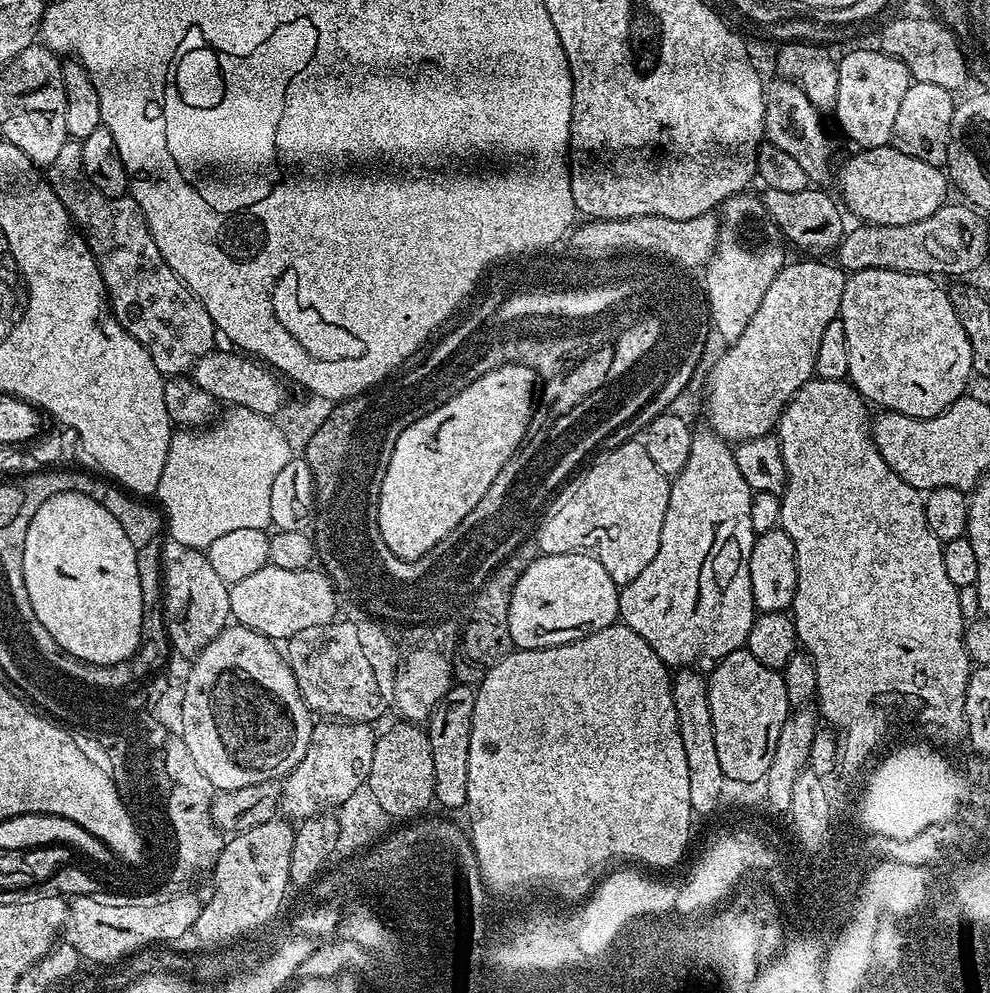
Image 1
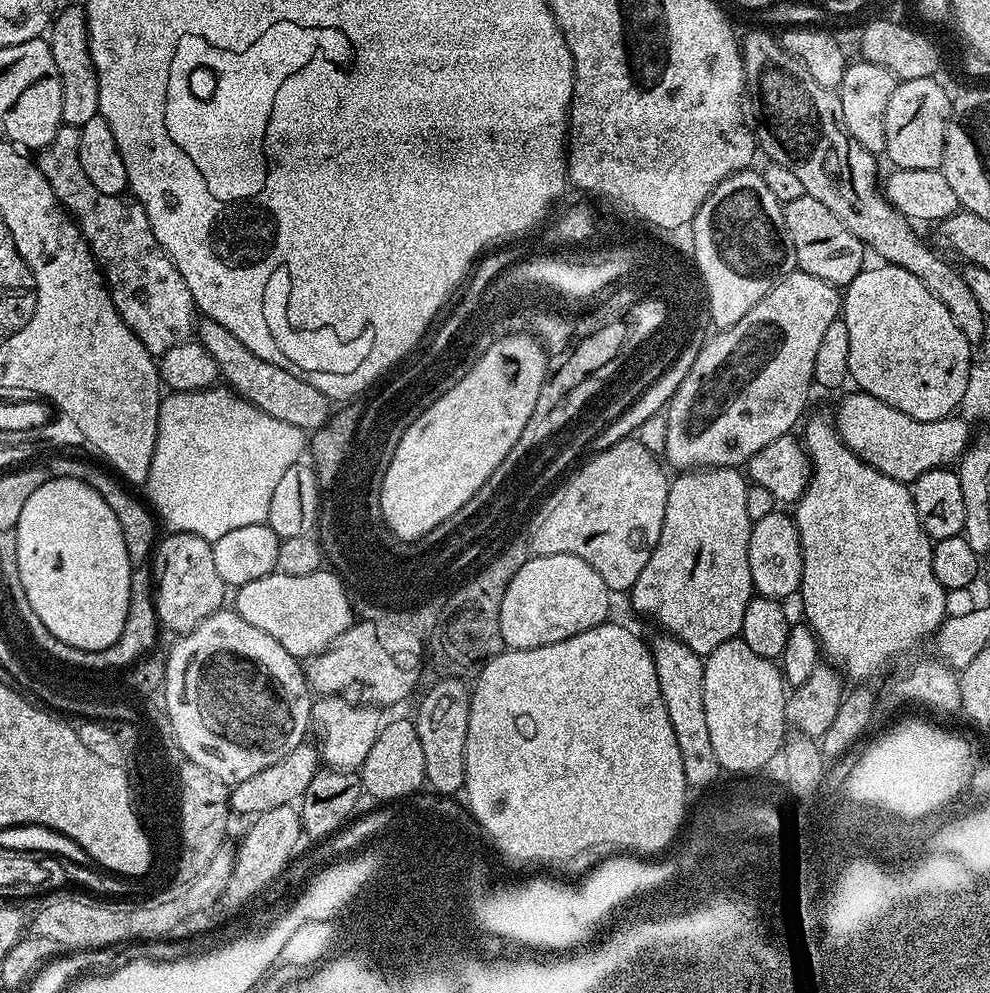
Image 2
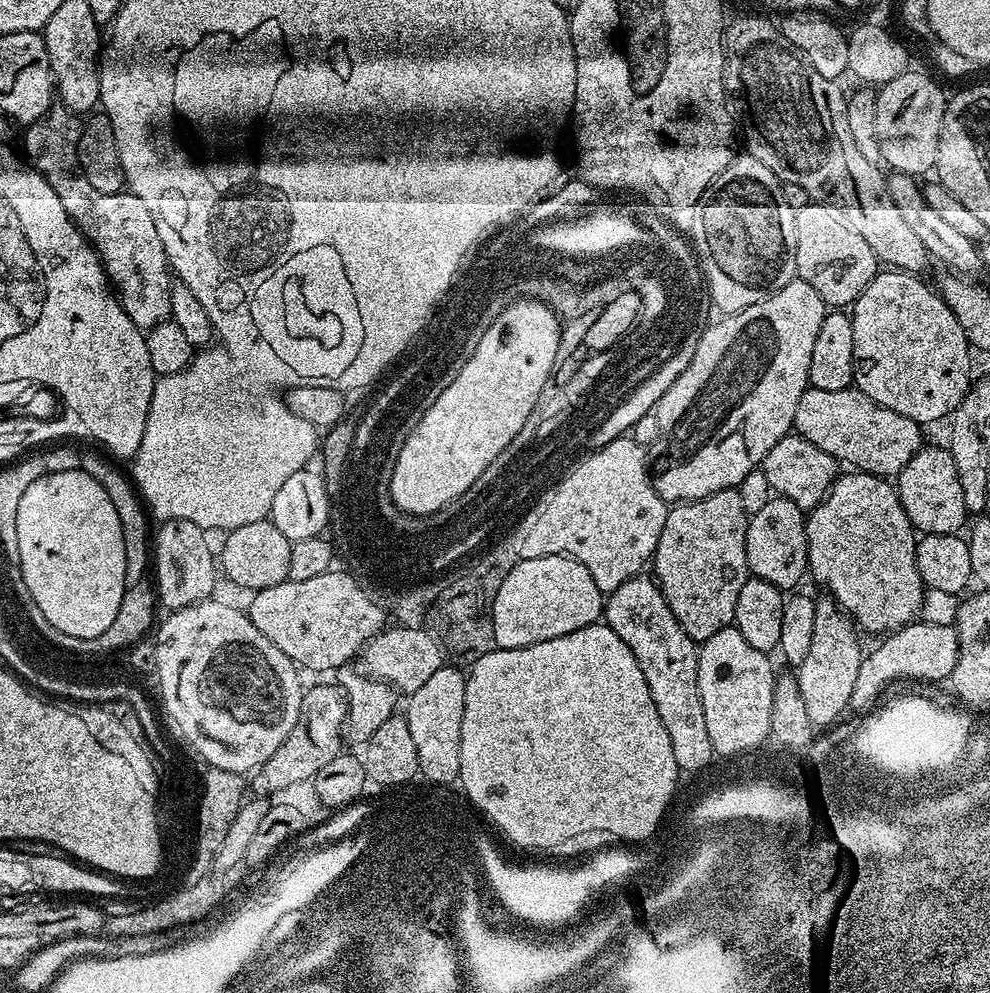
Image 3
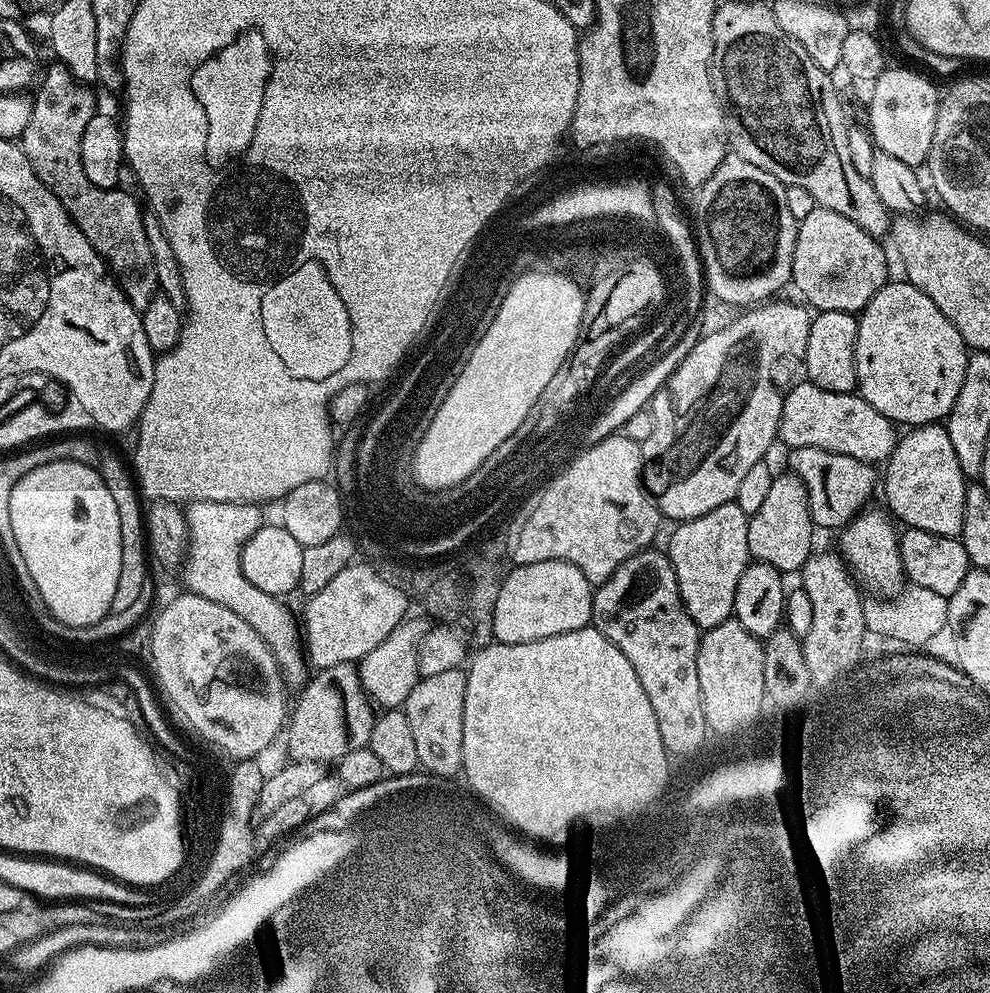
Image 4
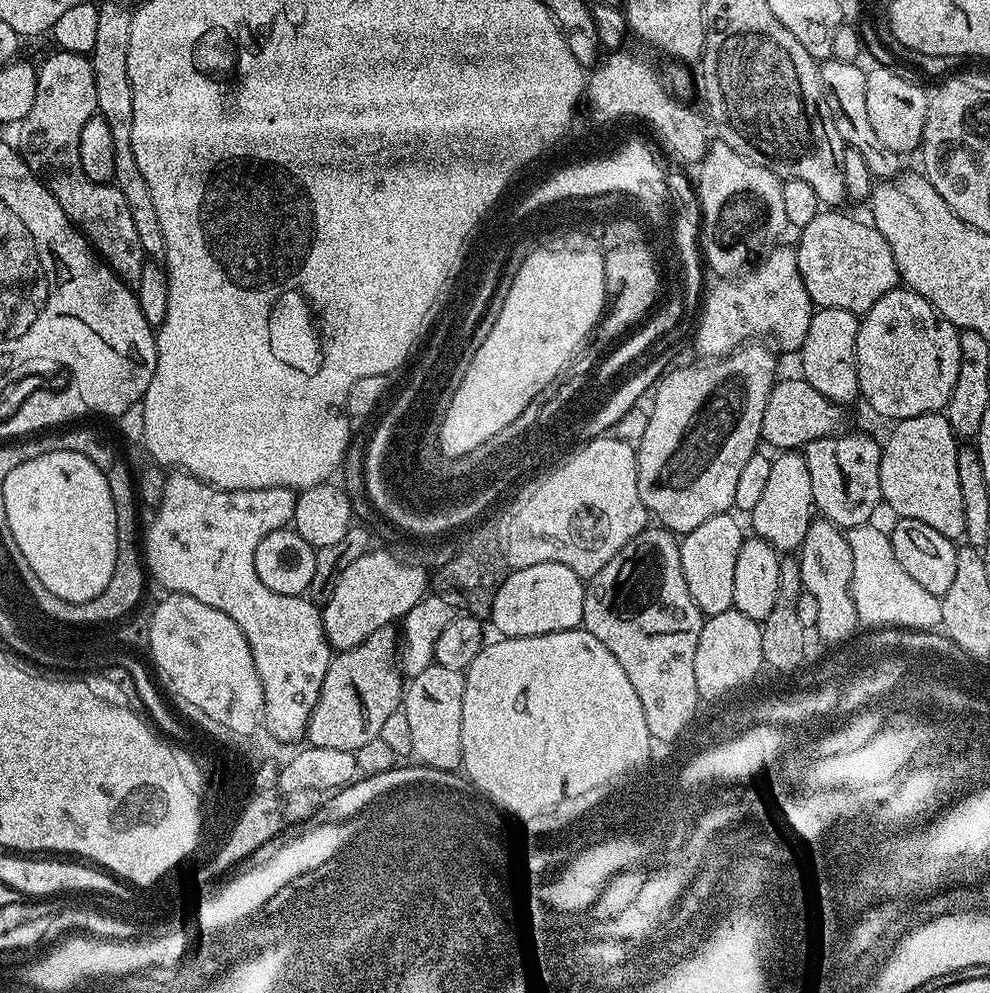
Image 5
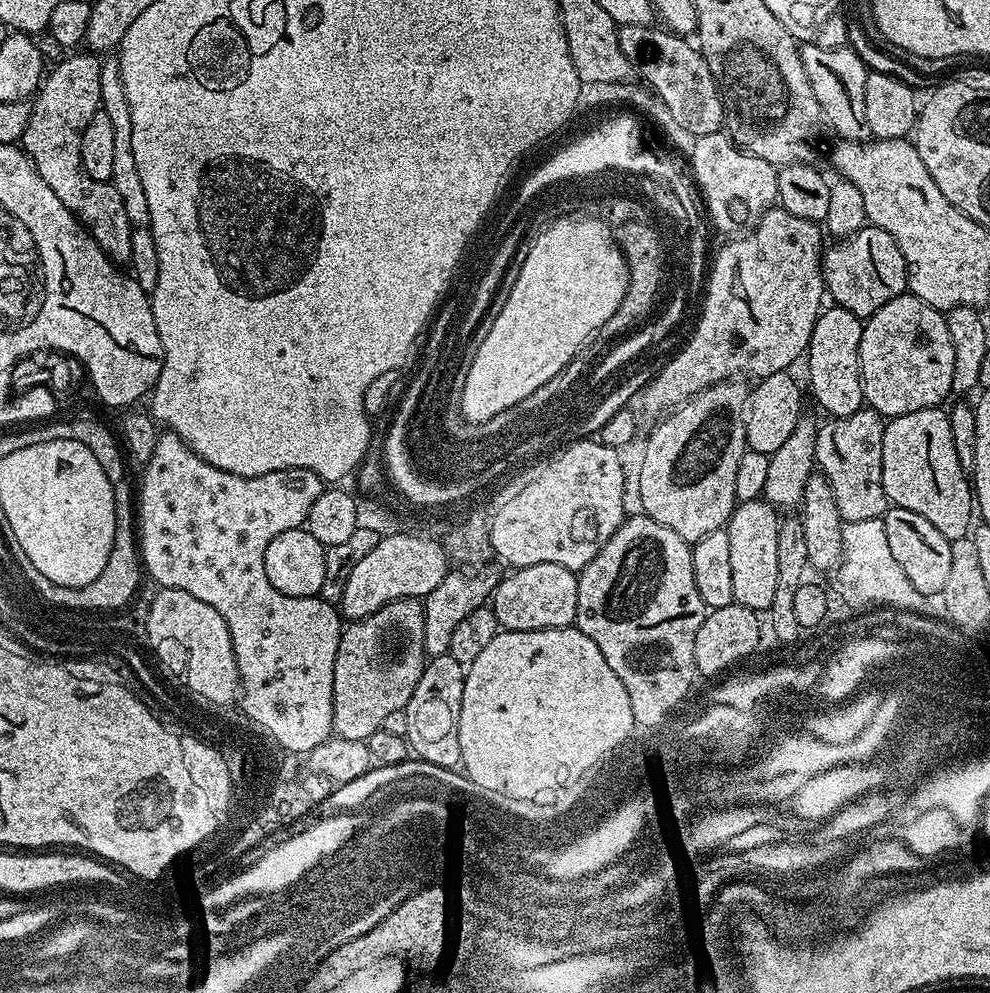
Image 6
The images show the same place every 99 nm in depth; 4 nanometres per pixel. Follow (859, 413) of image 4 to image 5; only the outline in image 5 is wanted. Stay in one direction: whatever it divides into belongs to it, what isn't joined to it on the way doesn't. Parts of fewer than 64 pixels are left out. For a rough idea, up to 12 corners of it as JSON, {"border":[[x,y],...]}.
{"border":[[780,378],[760,434],[800,450],[843,429],[845,409],[810,382]]}

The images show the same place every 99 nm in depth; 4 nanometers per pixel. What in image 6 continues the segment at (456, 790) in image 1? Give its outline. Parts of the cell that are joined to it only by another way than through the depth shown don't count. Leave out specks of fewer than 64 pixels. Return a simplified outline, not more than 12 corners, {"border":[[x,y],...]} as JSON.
{"border":[[434,656],[404,708],[408,747],[459,769],[465,665]]}

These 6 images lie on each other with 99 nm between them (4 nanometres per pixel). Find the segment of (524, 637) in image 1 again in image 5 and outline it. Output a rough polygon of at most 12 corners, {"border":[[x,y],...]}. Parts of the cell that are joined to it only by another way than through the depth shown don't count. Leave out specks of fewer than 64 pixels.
{"border":[[542,562],[509,571],[490,623],[501,637],[584,623],[585,581]]}

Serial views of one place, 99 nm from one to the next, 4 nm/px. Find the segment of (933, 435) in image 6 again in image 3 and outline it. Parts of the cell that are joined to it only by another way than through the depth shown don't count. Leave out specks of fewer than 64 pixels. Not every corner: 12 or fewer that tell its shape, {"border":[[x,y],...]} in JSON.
{"border":[[920,447],[895,477],[917,533],[965,527],[947,447]]}

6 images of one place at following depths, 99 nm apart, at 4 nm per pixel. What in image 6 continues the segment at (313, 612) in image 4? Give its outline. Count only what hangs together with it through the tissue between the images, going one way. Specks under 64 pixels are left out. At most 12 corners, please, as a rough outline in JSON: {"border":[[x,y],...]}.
{"border":[[408,533],[382,536],[354,566],[339,611],[349,621],[423,598],[450,559]]}

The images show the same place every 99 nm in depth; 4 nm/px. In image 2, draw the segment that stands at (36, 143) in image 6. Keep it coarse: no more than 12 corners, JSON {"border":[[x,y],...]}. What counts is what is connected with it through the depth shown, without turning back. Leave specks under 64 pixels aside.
{"border":[[60,127],[34,163],[153,358],[198,309],[139,200],[102,194]]}

